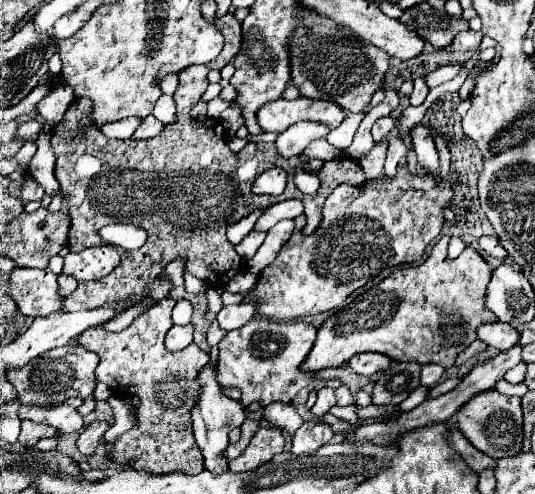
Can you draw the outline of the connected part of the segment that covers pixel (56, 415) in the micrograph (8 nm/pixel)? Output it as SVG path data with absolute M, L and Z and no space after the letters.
M66 404L54 408L32 408L32 406L21 405L18 417L20 420L36 420L36 423L48 424L58 432L76 432L84 428L84 420L78 414L78 410Z

